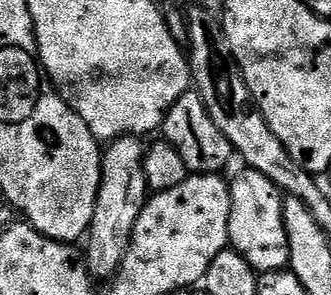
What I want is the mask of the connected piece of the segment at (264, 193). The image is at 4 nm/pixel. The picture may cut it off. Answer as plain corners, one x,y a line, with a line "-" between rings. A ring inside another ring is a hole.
242,167
237,177
232,177
231,218
229,219
229,244
232,251
252,266
254,272
280,272
289,268
289,243
283,222
283,193
281,189
254,168

